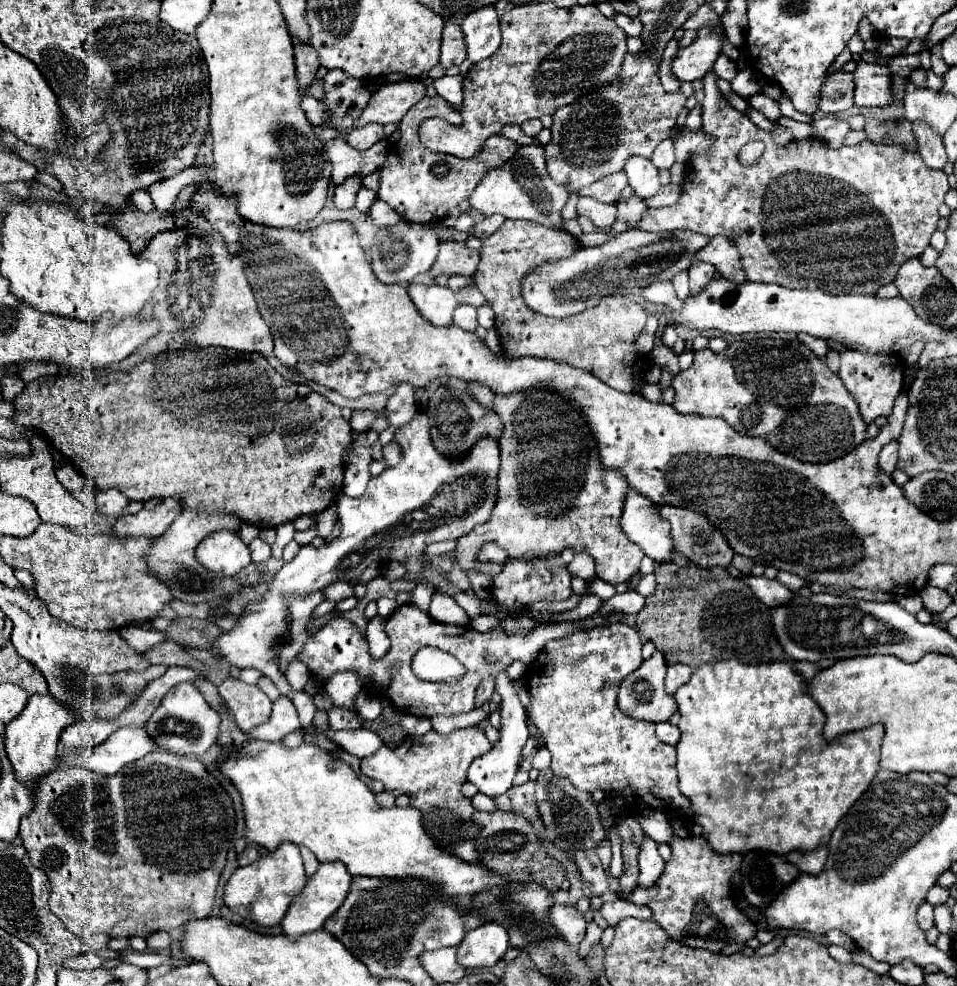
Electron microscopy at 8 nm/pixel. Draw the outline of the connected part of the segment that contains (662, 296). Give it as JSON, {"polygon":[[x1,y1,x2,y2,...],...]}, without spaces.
{"polygon":[[657,281,657,283,651,283,643,289,643,299,645,301,651,301,655,305,665,305,669,307,671,311,679,311,683,307,683,301,679,301,675,295,673,295,673,285,671,281]]}

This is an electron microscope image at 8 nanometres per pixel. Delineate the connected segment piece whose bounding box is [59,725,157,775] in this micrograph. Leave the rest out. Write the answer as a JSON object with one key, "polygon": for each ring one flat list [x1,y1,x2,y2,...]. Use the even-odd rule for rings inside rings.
{"polygon":[[147,725,121,727,105,743,101,743,101,747,63,757,59,761,59,767,87,765,101,775,113,775,121,771,121,767,145,757,155,749,157,749,157,743,149,735]]}

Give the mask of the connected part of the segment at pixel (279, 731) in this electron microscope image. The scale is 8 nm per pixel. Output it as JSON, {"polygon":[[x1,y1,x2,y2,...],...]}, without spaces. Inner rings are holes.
{"polygon":[[281,695,279,699,273,702,269,723,267,723,265,727,253,729,251,735,253,735,255,739,277,741,277,739,283,739,285,735,289,735,289,733,293,733,293,731,299,731,299,729,303,729,303,725,301,725,301,719,299,719,299,715,297,715,297,709,295,709,293,701,291,701,287,695],[265,729,273,729,273,735,263,733]]}

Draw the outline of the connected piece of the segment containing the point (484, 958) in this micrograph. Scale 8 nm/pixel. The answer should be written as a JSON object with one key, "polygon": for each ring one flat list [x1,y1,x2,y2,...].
{"polygon":[[485,923,465,935,457,947,457,961,465,969,493,967,509,949,509,933,497,923]]}

